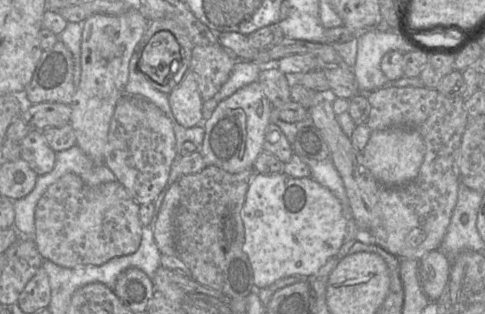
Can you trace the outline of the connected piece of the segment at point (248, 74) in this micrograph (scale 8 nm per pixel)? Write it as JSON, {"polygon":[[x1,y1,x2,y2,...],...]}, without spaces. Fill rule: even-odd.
{"polygon":[[236,60,228,80,220,90,211,99,203,101,203,116,196,126,203,125,204,127,217,105,240,88,257,81,260,71,258,64,255,62]]}

